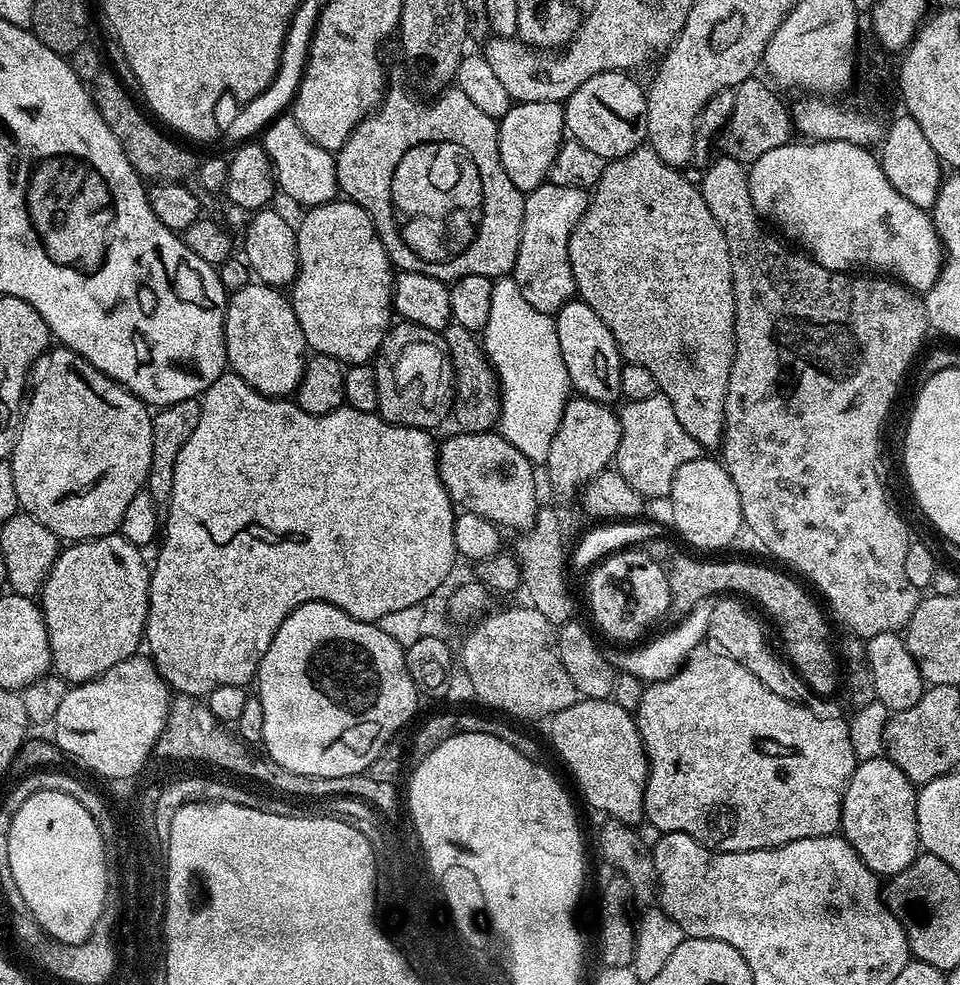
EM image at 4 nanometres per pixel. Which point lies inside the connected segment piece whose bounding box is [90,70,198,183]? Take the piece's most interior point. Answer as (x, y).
(156, 158)

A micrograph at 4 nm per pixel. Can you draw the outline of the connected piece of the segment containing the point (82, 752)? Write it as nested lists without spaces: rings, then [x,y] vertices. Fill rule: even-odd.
[[[137,654],[118,662],[118,666],[110,666],[96,680],[88,680],[84,684],[69,687],[62,698],[62,706],[58,706],[58,714],[54,727],[60,731],[60,744],[68,748],[68,753],[80,756],[92,768],[100,768],[100,772],[112,772],[112,776],[124,776],[124,772],[132,772],[140,760],[144,760],[144,752],[148,752],[148,744],[156,732],[160,732],[160,723],[164,720],[164,703],[170,698],[170,689],[156,671],[155,664],[147,655]]]

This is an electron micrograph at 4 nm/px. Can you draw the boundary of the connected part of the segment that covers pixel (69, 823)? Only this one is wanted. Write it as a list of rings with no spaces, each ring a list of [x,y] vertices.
[[[46,790],[26,798],[26,802],[22,802],[22,806],[18,806],[18,810],[10,822],[10,834],[8,835],[10,871],[14,876],[14,882],[17,883],[18,890],[21,891],[22,898],[25,899],[27,911],[31,913],[32,918],[41,925],[48,936],[63,938],[63,940],[81,940],[84,932],[88,932],[92,928],[92,920],[96,920],[96,916],[100,913],[100,900],[104,900],[104,860],[100,860],[100,836],[96,836],[99,831],[97,820],[91,812],[88,812],[86,806],[82,806],[82,802],[74,802],[74,798],[70,798],[70,794],[58,794],[54,790]]]

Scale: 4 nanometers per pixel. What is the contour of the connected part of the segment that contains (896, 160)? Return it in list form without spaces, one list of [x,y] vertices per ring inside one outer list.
[[[900,114],[893,124],[887,125],[884,139],[878,148],[878,159],[886,178],[890,178],[890,186],[894,186],[894,190],[898,190],[906,202],[912,202],[914,206],[925,210],[930,210],[936,204],[942,183],[942,161],[938,154],[934,154],[934,146],[926,142],[922,126],[918,126],[912,116]]]

